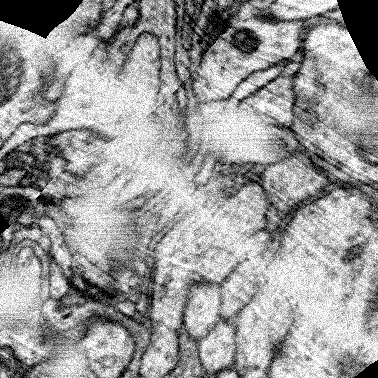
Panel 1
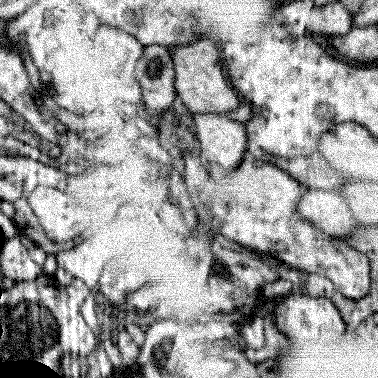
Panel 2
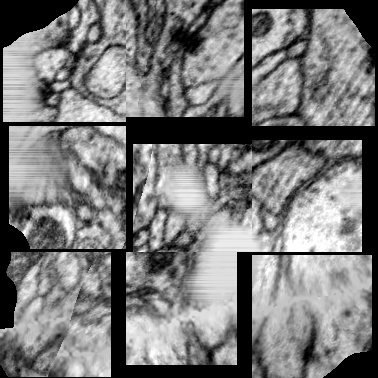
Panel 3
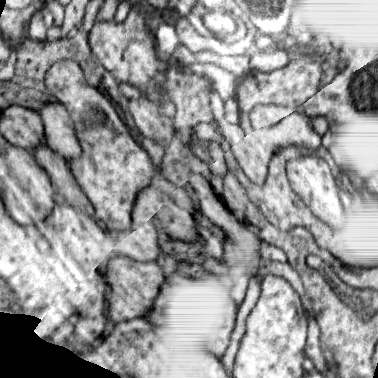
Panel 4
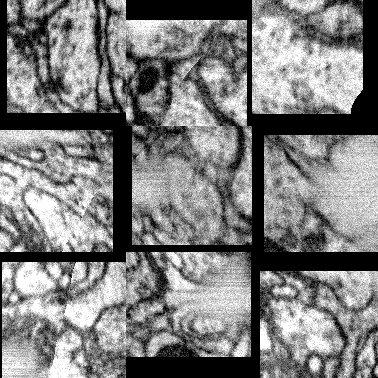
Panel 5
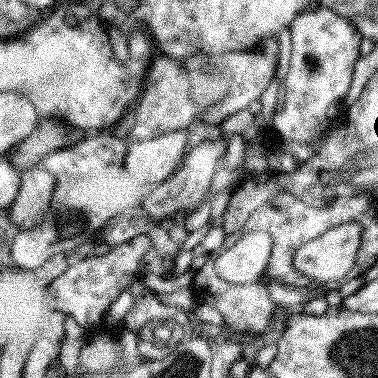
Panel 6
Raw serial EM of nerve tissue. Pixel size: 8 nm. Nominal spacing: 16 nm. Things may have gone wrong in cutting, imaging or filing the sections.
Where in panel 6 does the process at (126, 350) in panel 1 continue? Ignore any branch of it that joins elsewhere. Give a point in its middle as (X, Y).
(90, 288)

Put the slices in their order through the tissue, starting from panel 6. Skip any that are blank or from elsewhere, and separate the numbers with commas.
6, 4, 5, 2, 3, 1

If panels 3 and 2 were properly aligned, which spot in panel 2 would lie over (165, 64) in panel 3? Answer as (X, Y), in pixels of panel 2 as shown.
(60, 128)

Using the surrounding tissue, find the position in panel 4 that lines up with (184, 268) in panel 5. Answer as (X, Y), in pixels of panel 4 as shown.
(212, 94)

